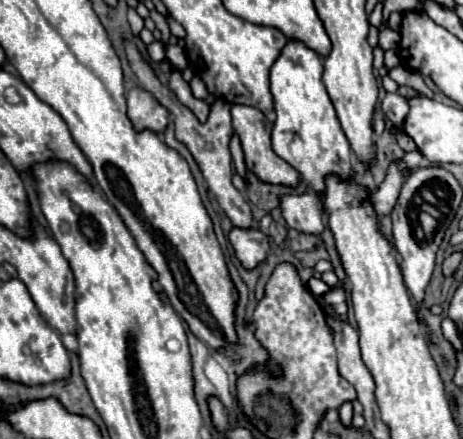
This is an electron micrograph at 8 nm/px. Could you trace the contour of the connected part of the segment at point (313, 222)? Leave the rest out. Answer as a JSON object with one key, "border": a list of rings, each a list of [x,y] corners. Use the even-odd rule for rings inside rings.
{"border":[[[284,194],[278,200],[282,216],[290,228],[316,236],[324,230],[320,198],[316,198],[314,194]]]}

